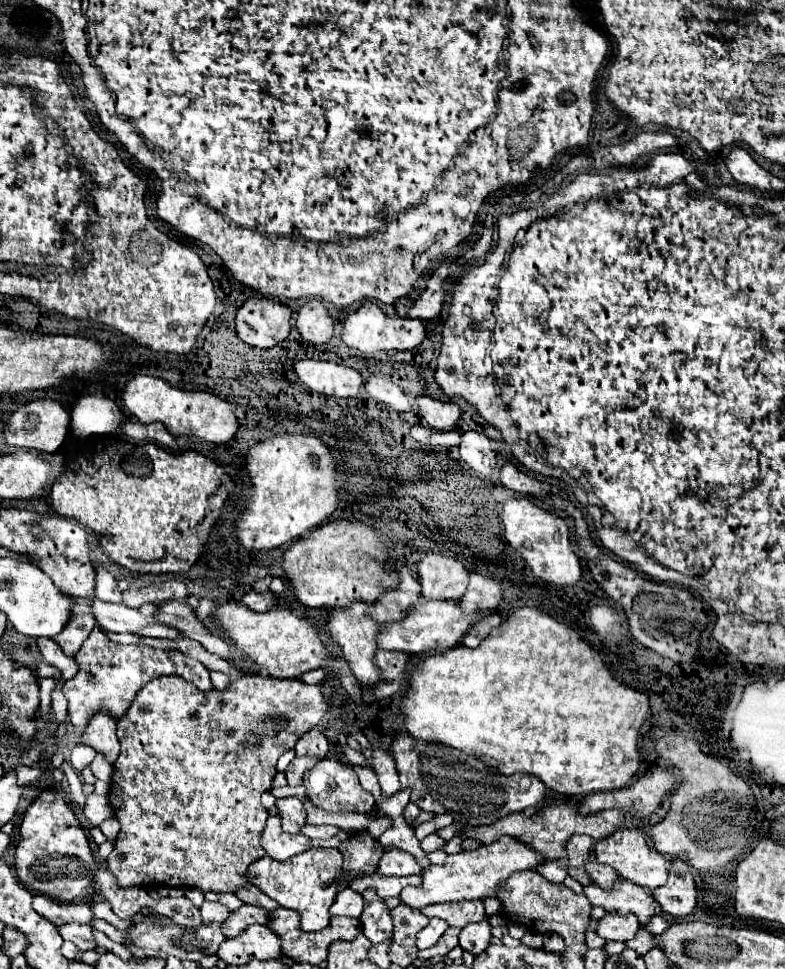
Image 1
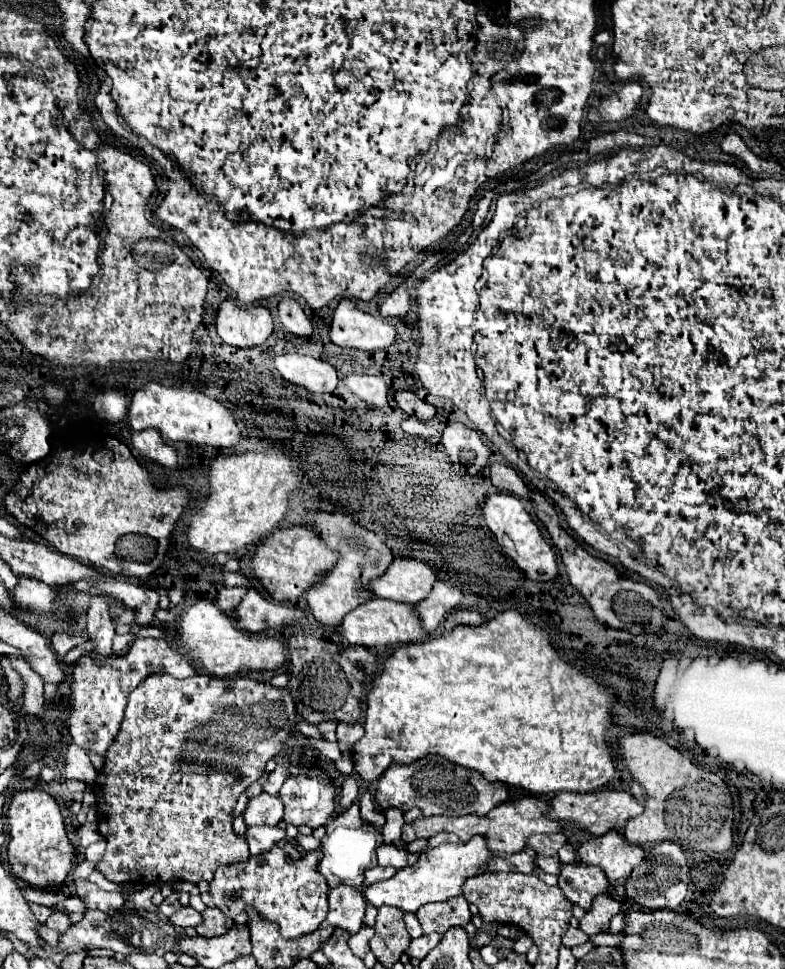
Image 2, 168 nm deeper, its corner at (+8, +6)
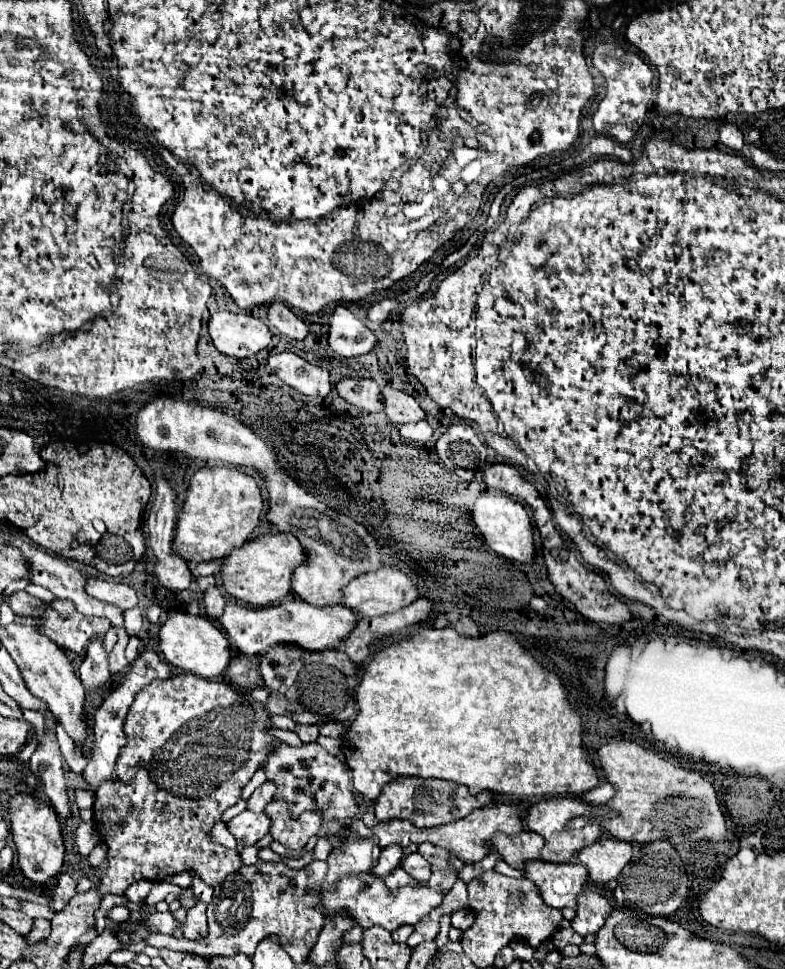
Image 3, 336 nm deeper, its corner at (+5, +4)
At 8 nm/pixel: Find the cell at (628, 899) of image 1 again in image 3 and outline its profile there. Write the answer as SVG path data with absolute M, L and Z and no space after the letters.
M527 860L523 876L529 878L547 906L577 908L577 894L583 892L587 870L581 864L553 864L541 860Z

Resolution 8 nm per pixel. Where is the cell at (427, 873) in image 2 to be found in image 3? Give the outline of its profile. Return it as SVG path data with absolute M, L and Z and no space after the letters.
M349 874L335 884L335 890L321 892L321 908L329 922L333 922L333 918L339 912L347 912L355 920L355 924L359 924L365 930L371 926L383 926L389 932L401 928L403 924L415 926L423 916L429 914L429 910L437 908L441 900L443 894L433 892L425 884L421 888L405 886L405 888L389 890L385 882L373 874Z

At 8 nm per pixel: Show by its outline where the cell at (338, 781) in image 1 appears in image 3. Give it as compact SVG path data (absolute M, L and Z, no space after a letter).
M269 802L263 810L271 820L269 834L273 840L281 842L287 850L303 850L307 840L311 836L319 834L321 828L321 816L317 812L305 812L301 818L293 820L289 818L289 812L285 810L285 802Z

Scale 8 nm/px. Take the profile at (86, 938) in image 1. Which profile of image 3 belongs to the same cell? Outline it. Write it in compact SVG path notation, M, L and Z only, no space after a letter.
M43 918L33 920L31 932L29 932L29 934L23 934L23 936L25 936L25 940L27 940L29 944L35 944L35 942L39 942L41 938L45 938L45 934L49 934L49 926L51 926L49 920L43 920Z

